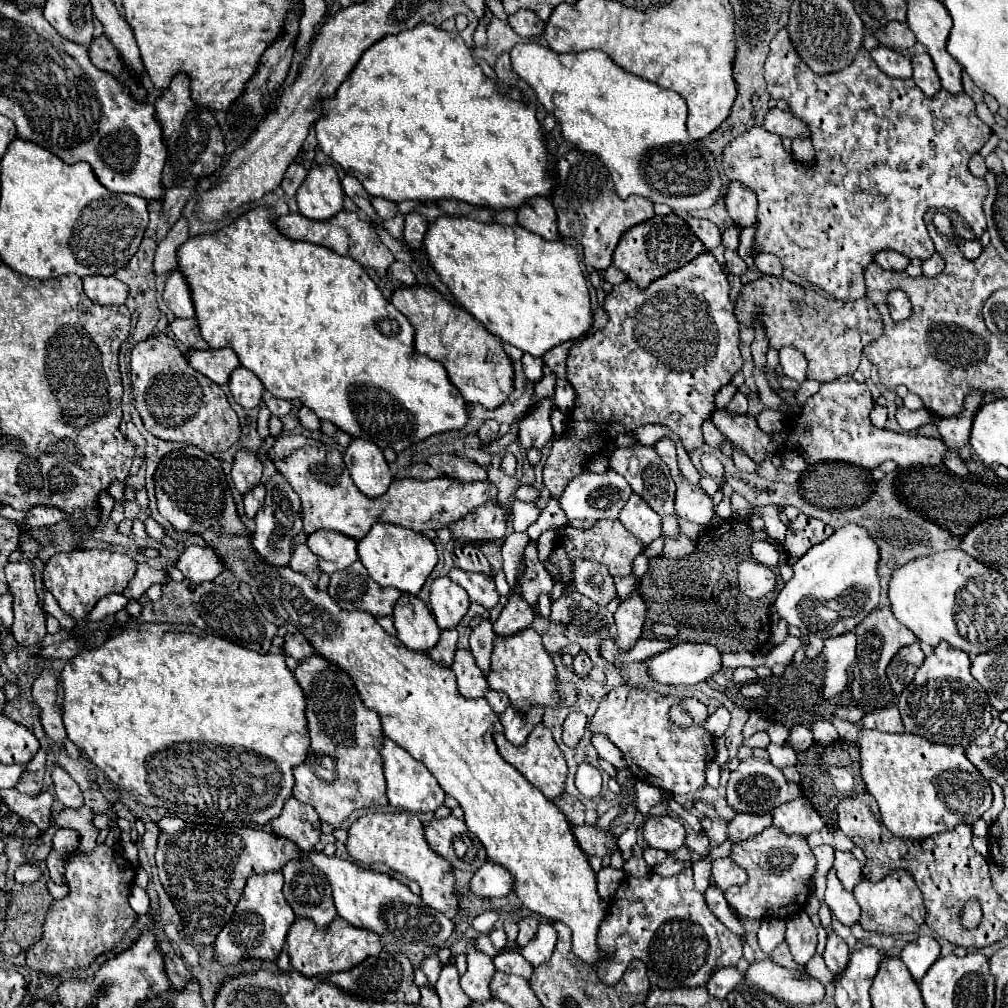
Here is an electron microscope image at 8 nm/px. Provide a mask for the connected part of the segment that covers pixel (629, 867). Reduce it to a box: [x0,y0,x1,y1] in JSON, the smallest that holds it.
[623,856,649,878]

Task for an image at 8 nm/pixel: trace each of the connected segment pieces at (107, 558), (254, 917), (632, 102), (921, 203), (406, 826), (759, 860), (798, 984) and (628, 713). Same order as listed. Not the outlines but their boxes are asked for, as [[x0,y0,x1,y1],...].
[[43,550,137,628],[215,872,295,966],[511,42,723,212],[723,30,991,300],[345,812,461,920],[725,826,817,920],[745,960,825,1004],[591,684,715,794]]

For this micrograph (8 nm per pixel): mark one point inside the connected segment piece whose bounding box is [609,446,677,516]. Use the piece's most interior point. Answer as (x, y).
(646, 473)

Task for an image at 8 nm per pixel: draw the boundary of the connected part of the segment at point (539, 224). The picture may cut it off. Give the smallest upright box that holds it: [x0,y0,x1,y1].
[517,198,561,240]

